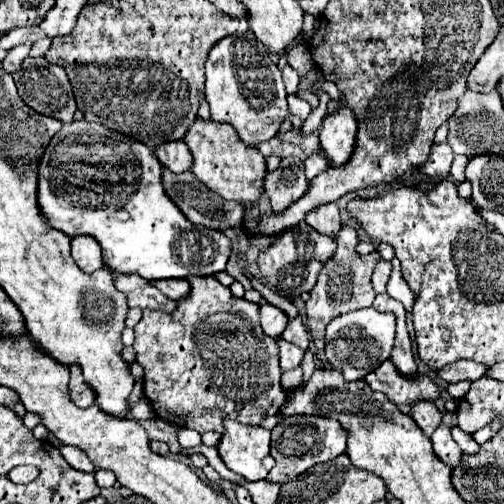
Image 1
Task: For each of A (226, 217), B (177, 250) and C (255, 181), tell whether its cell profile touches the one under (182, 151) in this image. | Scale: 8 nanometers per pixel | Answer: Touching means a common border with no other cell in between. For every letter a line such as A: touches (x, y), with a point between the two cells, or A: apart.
A: touches (174, 171)
B: touches (157, 158)
C: touches (189, 151)

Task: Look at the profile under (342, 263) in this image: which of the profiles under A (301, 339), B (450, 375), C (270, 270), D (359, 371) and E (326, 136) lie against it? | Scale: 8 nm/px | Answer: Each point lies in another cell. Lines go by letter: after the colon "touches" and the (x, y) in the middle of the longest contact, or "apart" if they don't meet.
A: touches (308, 334)
B: apart
C: touches (325, 263)
D: touches (336, 317)
E: apart

